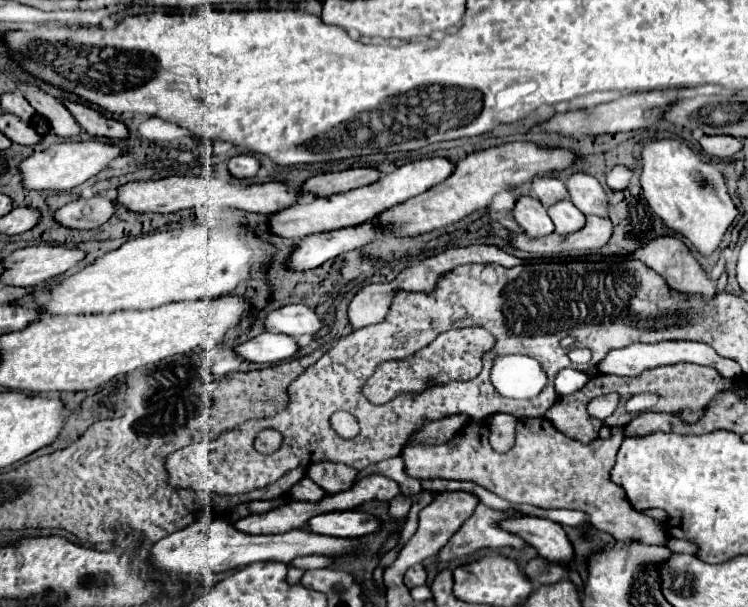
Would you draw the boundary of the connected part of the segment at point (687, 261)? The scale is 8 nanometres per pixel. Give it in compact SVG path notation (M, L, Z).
M658 236L658 238L650 240L650 244L642 244L642 248L638 248L638 252L634 252L634 258L642 260L648 268L652 268L660 276L664 276L668 286L682 294L704 294L704 296L716 294L714 282L708 278L704 268L696 262L690 248L684 244L684 240L680 236Z

